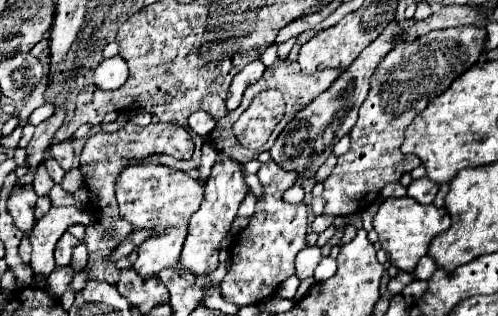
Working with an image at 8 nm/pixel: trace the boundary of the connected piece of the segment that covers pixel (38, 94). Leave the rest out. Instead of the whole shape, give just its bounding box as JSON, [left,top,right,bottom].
[19,49,50,126]

